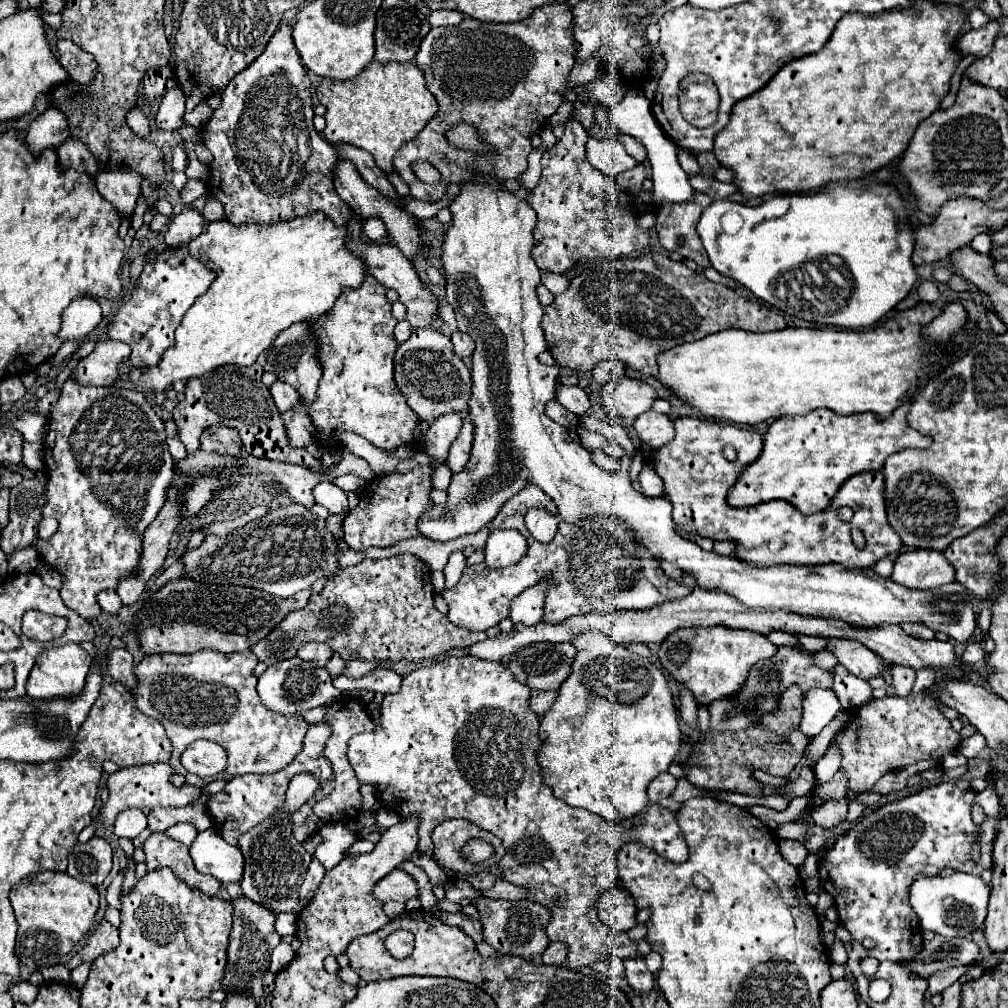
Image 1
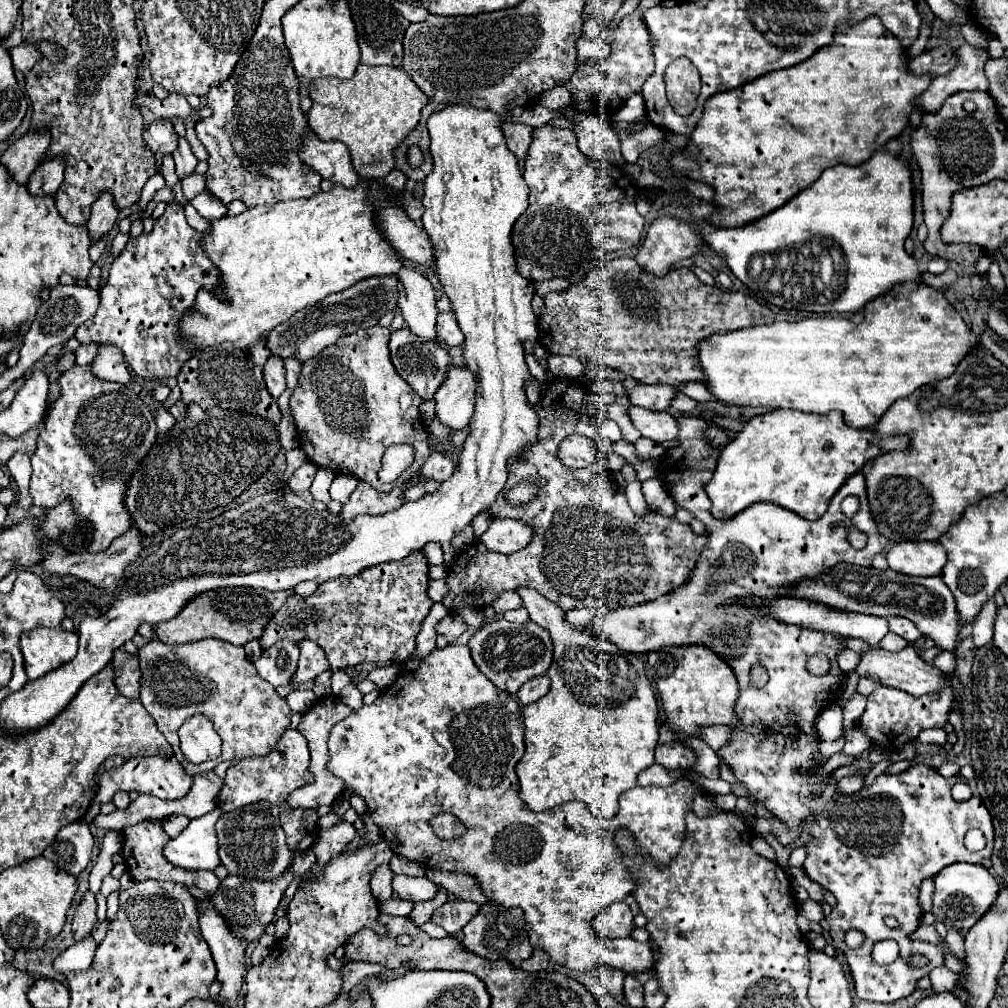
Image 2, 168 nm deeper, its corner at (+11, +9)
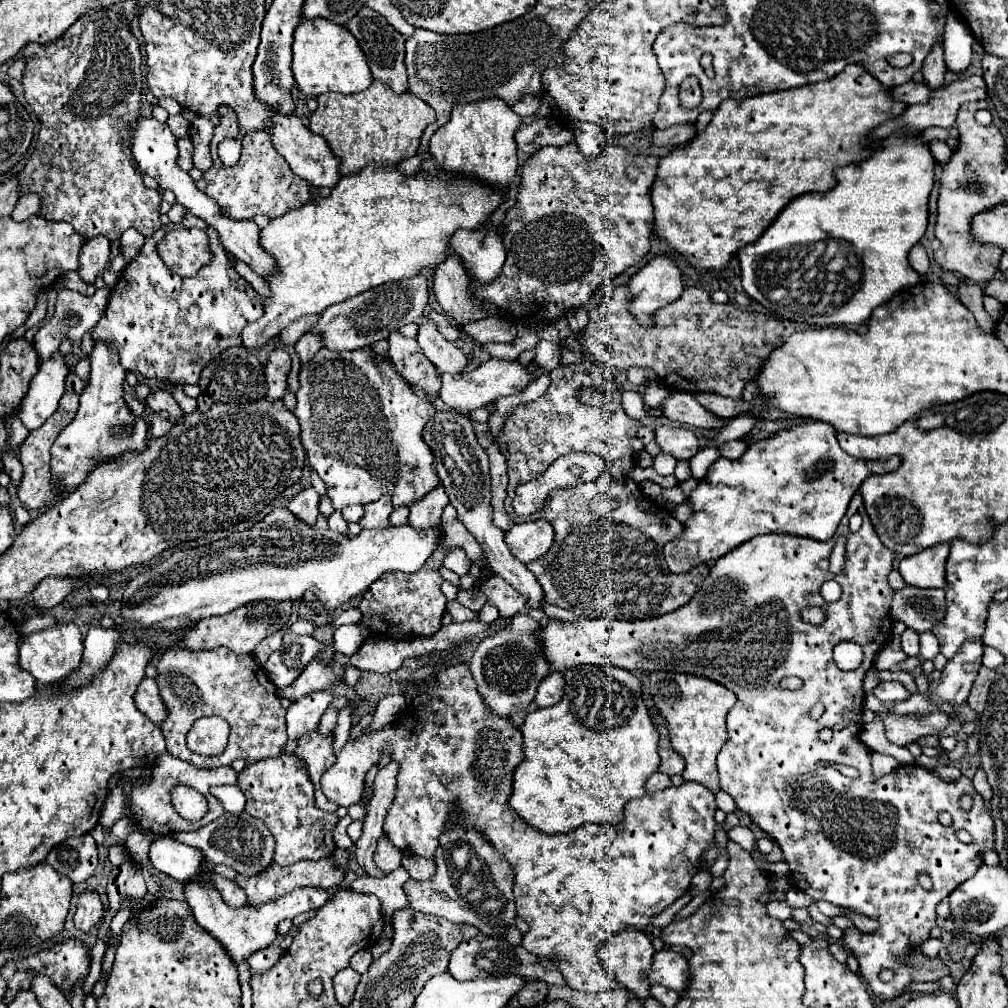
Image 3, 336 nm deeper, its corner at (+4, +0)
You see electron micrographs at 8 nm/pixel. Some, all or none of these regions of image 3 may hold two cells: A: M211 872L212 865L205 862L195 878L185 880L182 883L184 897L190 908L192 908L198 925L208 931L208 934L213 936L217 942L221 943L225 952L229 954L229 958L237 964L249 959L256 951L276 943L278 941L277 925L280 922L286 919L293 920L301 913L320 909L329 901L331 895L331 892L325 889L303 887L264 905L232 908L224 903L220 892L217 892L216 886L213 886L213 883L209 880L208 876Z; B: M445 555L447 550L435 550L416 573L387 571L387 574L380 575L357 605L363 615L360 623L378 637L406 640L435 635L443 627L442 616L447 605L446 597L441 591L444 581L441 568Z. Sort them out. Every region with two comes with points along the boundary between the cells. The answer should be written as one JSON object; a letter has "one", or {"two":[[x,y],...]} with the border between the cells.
{"A":"one","B":"one"}

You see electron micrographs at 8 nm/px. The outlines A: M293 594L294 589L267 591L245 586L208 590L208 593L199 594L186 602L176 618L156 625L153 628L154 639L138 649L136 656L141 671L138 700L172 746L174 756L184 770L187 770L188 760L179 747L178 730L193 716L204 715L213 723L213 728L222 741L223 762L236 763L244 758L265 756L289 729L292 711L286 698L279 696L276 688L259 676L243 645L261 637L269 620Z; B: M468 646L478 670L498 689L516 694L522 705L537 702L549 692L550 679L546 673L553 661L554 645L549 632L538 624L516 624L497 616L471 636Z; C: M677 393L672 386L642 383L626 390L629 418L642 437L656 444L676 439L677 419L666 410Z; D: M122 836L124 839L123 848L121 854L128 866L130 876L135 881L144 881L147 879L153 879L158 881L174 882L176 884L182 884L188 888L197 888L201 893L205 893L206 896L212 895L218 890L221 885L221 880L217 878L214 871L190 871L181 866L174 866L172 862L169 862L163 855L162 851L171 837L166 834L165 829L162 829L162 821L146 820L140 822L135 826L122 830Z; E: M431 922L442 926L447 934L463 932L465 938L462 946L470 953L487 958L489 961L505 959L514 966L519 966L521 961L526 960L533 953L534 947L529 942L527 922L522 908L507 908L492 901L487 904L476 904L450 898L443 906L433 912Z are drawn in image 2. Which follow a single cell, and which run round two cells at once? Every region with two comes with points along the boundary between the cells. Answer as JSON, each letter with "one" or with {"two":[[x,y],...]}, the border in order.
{"A":{"two":[[154,639],[168,644],[179,644],[211,637],[242,646]]},"B":{"two":[[545,672],[543,675],[538,675],[527,681],[516,692],[517,694]]},"C":{"two":[[628,404],[638,405],[641,408],[665,411]]},"D":"one","E":{"two":[[480,905],[478,911],[462,930]]}}

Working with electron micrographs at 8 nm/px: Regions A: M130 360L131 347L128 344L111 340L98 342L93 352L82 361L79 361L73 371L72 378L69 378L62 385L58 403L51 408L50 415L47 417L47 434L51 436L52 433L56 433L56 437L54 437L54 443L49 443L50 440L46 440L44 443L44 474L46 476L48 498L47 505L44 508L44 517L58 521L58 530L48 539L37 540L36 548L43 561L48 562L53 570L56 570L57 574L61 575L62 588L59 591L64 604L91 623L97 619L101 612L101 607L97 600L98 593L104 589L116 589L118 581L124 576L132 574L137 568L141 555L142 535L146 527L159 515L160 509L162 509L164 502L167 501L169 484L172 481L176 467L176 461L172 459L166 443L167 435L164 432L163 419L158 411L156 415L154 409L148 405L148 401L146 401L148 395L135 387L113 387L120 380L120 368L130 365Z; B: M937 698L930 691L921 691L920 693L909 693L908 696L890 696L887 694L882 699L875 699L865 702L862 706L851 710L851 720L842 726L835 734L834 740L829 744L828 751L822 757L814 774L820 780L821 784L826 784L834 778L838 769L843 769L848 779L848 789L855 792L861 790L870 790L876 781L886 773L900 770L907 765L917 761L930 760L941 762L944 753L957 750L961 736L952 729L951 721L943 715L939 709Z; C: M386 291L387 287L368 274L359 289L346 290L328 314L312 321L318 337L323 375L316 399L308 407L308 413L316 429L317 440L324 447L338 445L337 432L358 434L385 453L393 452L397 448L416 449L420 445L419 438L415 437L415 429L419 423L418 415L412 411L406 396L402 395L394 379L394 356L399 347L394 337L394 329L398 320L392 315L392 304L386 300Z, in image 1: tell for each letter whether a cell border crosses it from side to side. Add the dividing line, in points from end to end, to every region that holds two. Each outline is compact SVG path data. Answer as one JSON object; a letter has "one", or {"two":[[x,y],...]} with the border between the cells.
{"A":{"two":[[72,377],[84,384],[112,386]]},"B":{"two":[[835,739],[842,755],[841,767]]},"C":"one"}

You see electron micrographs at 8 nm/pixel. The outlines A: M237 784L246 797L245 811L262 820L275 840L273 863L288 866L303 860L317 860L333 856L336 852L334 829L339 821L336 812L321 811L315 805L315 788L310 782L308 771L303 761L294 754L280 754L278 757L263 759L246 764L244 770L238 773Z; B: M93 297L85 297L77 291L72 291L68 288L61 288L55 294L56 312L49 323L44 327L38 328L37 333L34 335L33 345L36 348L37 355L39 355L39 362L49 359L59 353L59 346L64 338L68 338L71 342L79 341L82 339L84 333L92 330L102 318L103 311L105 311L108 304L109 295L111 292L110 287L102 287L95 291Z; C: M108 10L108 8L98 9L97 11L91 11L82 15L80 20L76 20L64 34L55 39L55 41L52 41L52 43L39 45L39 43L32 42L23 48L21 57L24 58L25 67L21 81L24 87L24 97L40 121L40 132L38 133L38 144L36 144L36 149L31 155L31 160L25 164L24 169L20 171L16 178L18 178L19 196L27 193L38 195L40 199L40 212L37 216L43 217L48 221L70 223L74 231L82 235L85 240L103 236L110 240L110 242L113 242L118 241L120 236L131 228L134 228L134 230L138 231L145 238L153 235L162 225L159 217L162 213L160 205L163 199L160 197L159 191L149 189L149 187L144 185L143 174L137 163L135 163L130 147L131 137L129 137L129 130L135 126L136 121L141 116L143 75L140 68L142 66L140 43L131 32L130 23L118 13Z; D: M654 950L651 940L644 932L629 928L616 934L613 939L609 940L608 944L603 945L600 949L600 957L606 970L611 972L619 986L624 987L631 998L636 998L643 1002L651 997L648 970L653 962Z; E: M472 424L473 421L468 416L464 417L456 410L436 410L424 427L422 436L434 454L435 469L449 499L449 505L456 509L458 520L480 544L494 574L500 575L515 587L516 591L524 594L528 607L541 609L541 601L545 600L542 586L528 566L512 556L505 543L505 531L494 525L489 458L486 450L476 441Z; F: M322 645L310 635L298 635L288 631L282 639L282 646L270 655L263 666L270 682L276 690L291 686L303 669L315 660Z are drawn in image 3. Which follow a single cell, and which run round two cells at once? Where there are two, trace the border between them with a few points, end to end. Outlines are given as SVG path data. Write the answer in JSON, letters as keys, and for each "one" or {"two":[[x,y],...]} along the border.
{"A":"one","B":"one","C":"one","D":"one","E":"one","F":"one"}

